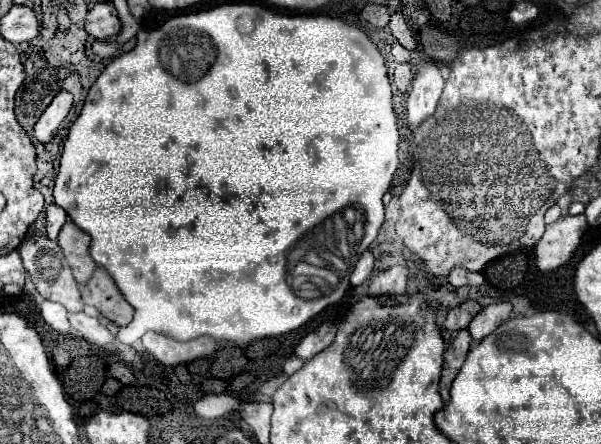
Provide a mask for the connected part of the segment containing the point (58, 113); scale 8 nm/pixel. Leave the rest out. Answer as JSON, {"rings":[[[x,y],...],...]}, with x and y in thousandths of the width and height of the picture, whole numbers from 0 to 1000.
{"rings":[[[98,205],[92,214],[92,223],[85,227],[85,236],[75,245],[75,255],[68,259],[68,268],[58,282],[58,309],[68,322],[82,322],[85,318],[85,309],[98,291],[101,273],[111,264],[118,236],[121,236],[121,214],[115,205]]]}

